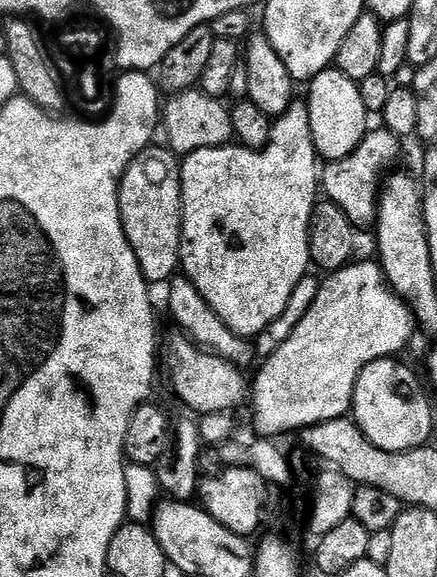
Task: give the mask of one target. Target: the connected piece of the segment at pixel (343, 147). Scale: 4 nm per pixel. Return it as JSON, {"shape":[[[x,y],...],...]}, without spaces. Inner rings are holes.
{"shape":[[[329,68],[312,79],[307,90],[306,105],[310,112],[310,132],[317,155],[328,162],[337,162],[350,156],[370,132],[370,115],[366,104],[362,104],[362,92],[358,83],[350,80],[350,76],[346,76],[341,70]]]}

